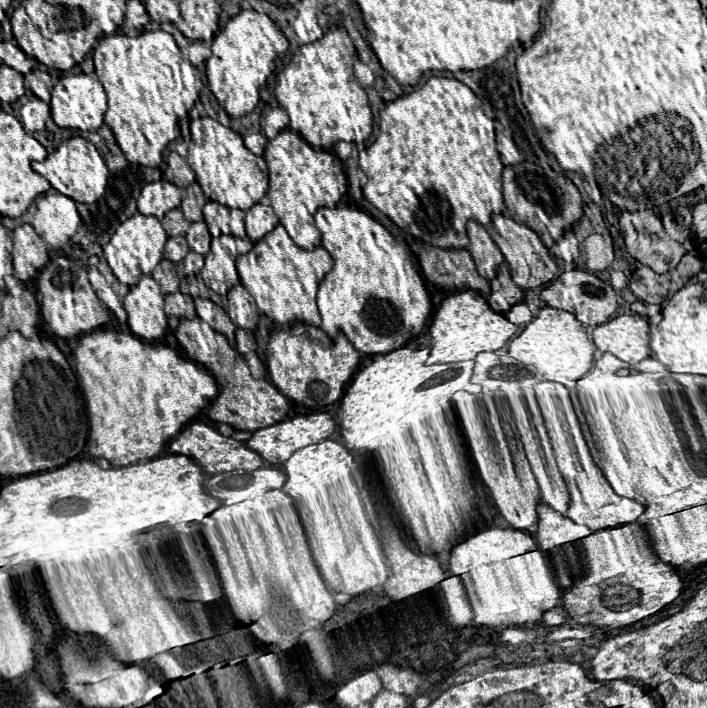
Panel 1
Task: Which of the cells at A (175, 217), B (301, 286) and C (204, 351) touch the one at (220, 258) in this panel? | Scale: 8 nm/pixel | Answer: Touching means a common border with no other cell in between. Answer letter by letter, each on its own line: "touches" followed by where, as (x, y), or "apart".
A: apart
B: touches (237, 257)
C: apart

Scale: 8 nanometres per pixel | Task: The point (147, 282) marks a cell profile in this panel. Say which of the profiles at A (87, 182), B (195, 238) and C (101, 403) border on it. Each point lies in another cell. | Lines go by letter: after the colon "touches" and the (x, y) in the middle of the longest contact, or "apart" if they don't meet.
A: apart
B: apart
C: touches (141, 338)

